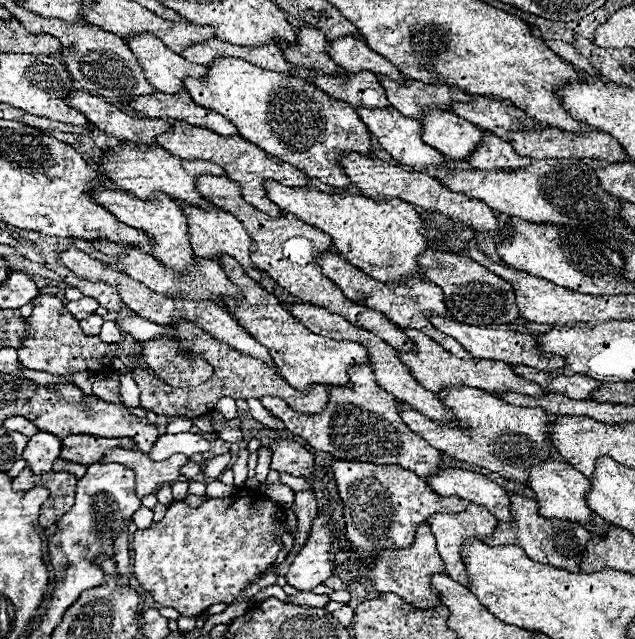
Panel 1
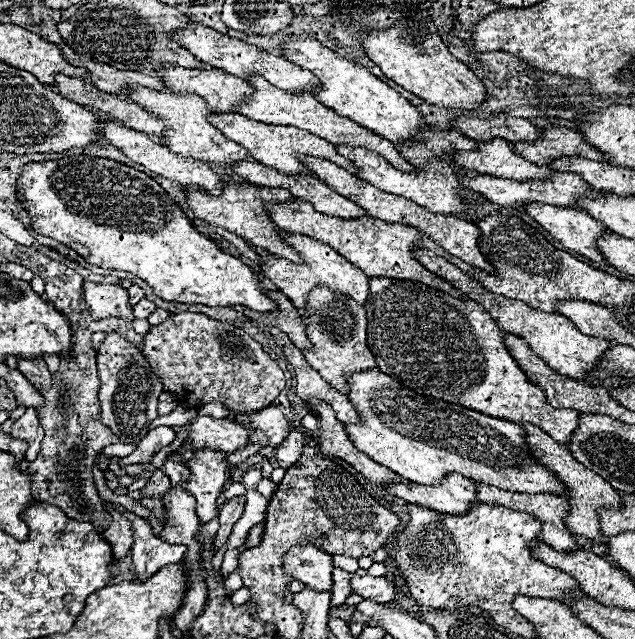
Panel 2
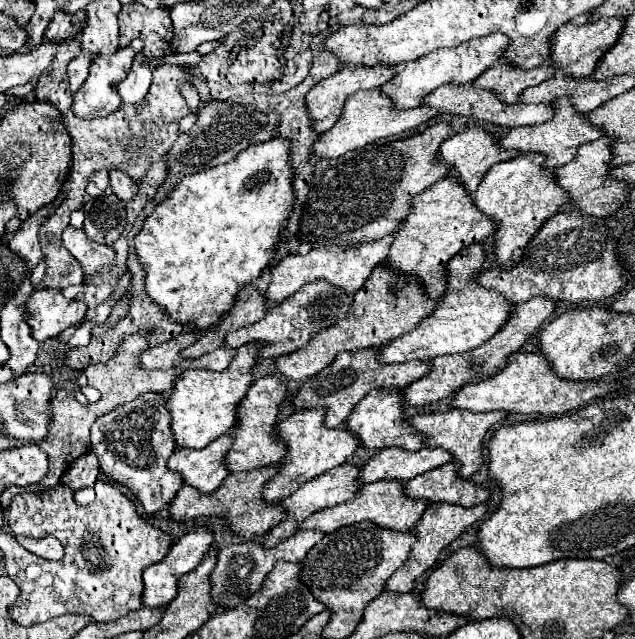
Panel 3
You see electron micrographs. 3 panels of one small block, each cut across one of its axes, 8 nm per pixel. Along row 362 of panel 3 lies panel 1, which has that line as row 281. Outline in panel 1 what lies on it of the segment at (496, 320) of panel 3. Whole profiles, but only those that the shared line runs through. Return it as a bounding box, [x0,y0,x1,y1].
[262,182,428,282]

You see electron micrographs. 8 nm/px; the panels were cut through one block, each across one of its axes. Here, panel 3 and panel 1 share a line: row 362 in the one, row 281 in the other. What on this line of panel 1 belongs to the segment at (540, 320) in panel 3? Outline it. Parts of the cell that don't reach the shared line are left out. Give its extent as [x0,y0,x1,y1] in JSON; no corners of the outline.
[418,250,520,326]

